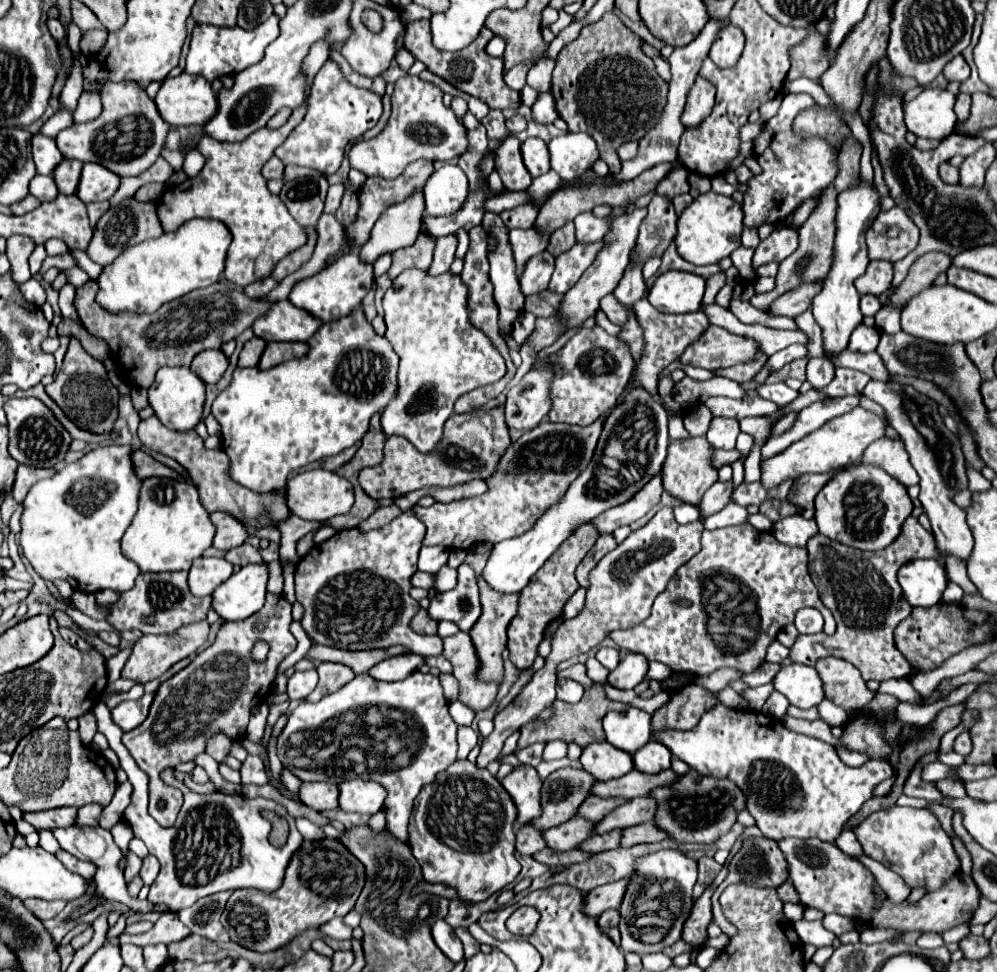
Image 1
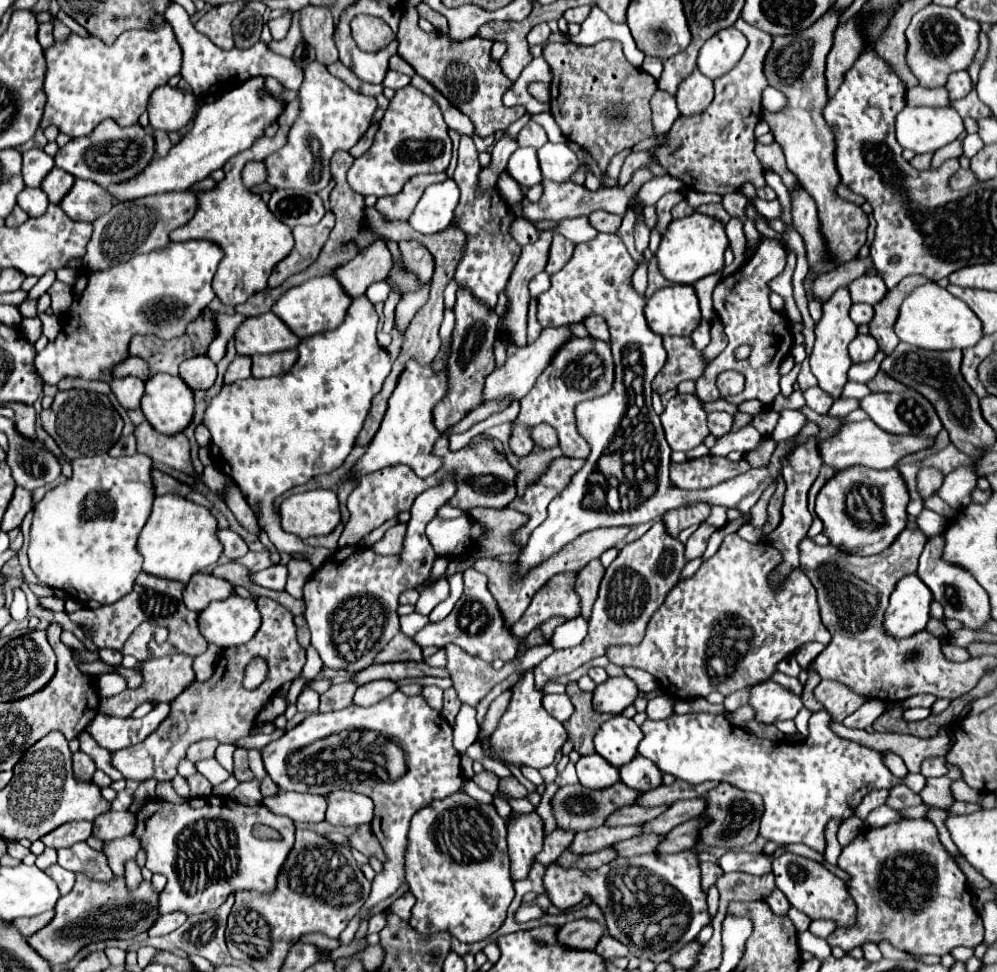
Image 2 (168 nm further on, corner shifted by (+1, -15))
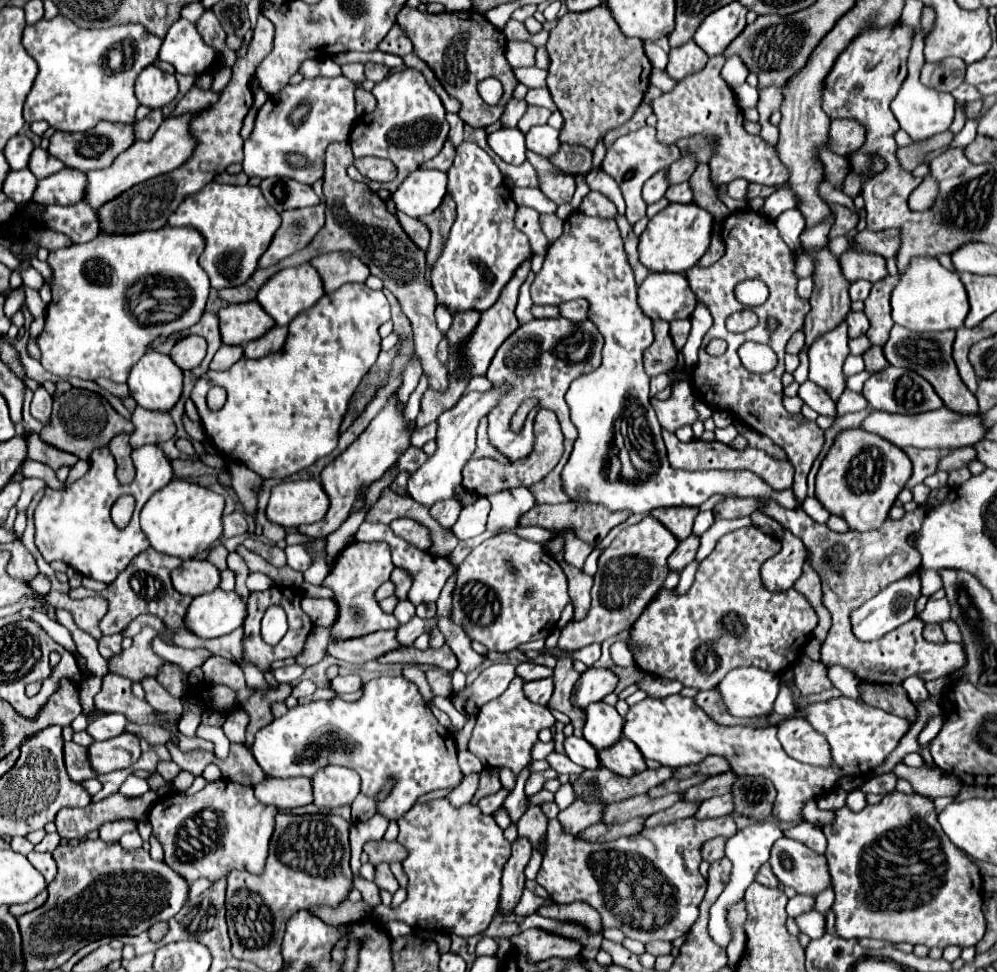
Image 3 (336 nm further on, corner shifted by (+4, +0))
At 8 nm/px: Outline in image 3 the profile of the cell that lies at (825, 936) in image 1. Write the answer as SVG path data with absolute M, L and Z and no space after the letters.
M816 910L796 916L796 924L798 924L800 932L808 934L810 938L820 938L820 936L824 936L824 922L826 922L824 916L818 914Z

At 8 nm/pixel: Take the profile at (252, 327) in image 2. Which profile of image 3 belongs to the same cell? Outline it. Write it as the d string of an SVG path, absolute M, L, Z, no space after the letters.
M256 300L230 304L222 308L218 316L222 342L238 346L244 346L246 342L264 336L276 324Z

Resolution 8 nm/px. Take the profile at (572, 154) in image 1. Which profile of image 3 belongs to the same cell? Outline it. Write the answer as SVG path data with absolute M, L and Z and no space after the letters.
M548 124L530 128L530 132L526 134L526 148L538 156L552 158L560 150L560 138L558 136L560 136L560 132Z

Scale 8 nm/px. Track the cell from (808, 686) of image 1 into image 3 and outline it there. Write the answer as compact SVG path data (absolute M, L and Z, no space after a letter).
M754 666L736 668L718 684L718 692L732 716L766 716L780 692L780 678Z

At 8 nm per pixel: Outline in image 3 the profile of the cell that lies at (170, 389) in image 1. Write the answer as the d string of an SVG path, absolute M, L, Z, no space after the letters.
M160 352L144 354L134 364L128 388L138 406L154 412L170 412L182 394L184 372L174 360Z

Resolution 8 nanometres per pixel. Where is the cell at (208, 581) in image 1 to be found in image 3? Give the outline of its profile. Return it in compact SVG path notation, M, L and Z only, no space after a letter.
M186 560L176 572L172 572L172 584L180 594L200 596L220 586L220 570L208 560Z

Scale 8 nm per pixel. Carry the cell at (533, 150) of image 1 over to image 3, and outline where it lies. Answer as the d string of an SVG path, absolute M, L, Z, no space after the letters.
M500 128L488 134L490 148L508 164L520 166L526 160L526 140L518 128Z

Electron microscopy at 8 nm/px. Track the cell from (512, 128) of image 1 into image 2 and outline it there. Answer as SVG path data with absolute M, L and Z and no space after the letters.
M529 121L529 123L519 131L519 135L517 135L517 143L519 143L521 147L539 149L539 147L545 145L545 141L547 141L547 135L545 135L543 127L537 125L535 121Z

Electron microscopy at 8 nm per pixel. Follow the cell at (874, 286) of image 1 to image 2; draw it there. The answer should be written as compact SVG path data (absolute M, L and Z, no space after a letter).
M863 275L851 281L847 289L851 289L853 303L867 303L867 305L879 303L887 293L887 287L879 275Z

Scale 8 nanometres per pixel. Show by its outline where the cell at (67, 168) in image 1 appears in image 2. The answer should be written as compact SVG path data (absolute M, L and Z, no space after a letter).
M53 167L53 169L47 173L47 177L43 179L41 189L47 193L49 201L51 201L53 205L57 205L57 203L63 199L63 195L67 195L67 191L71 189L73 183L75 183L75 177L73 177L73 175L69 175L67 171L63 171L63 169L59 169L59 167Z

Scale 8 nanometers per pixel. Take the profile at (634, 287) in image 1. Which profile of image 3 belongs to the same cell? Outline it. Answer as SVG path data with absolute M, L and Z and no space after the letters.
M644 126L636 132L630 132L626 136L620 136L606 152L606 158L602 160L602 170L612 176L626 200L626 218L630 224L636 224L646 216L646 202L642 200L642 186L648 180L648 176L654 176L656 172L668 168L672 162L680 158L678 146L666 146L656 140L656 130L650 126Z

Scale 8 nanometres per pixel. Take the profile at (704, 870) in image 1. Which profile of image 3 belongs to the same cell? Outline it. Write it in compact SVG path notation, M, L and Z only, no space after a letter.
M714 838L714 840L708 840L704 846L702 846L702 858L706 862L714 862L718 858L724 856L724 838Z

